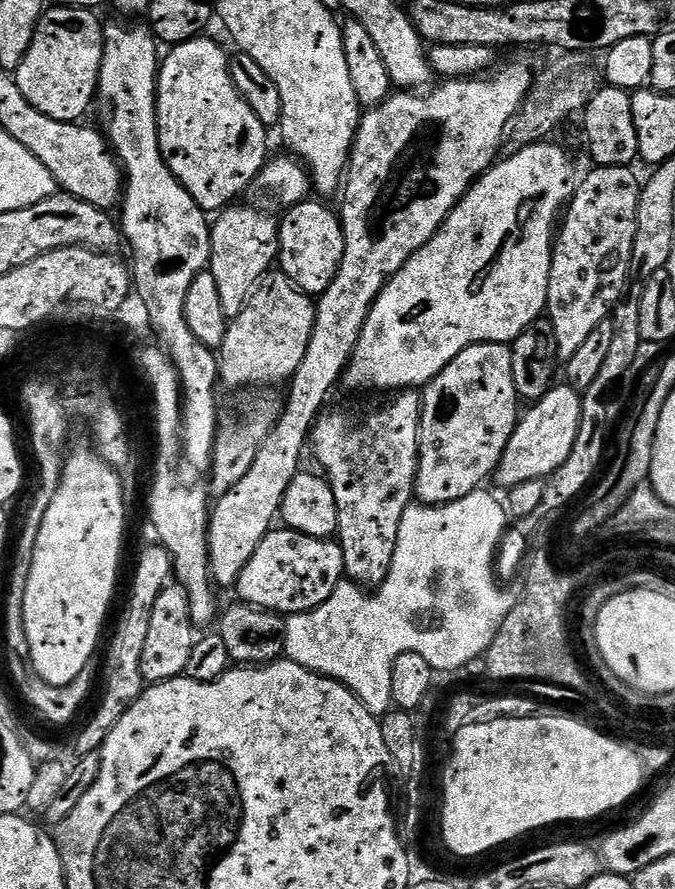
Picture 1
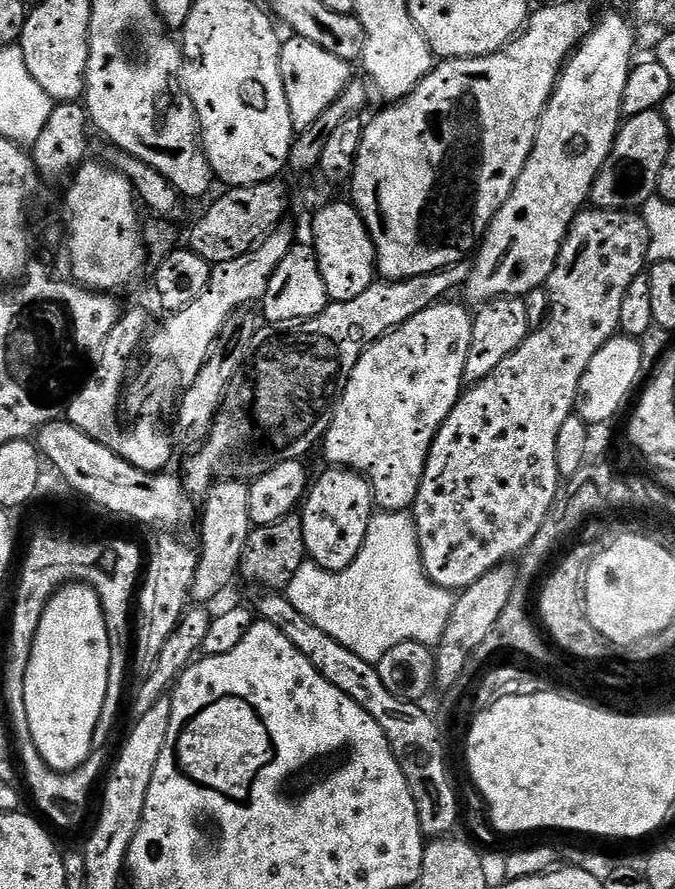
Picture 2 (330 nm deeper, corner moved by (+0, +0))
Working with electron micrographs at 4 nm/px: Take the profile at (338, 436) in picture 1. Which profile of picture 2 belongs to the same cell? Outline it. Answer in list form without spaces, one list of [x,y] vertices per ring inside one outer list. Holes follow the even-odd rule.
[[[441,302],[422,310],[422,314],[414,314],[414,318],[387,332],[360,355],[358,366],[354,366],[346,382],[346,390],[322,441],[327,463],[338,468],[350,468],[365,476],[372,487],[375,507],[385,512],[411,509],[422,482],[430,446],[466,388],[464,371],[466,354],[470,354],[474,316],[462,305],[448,303]]]

